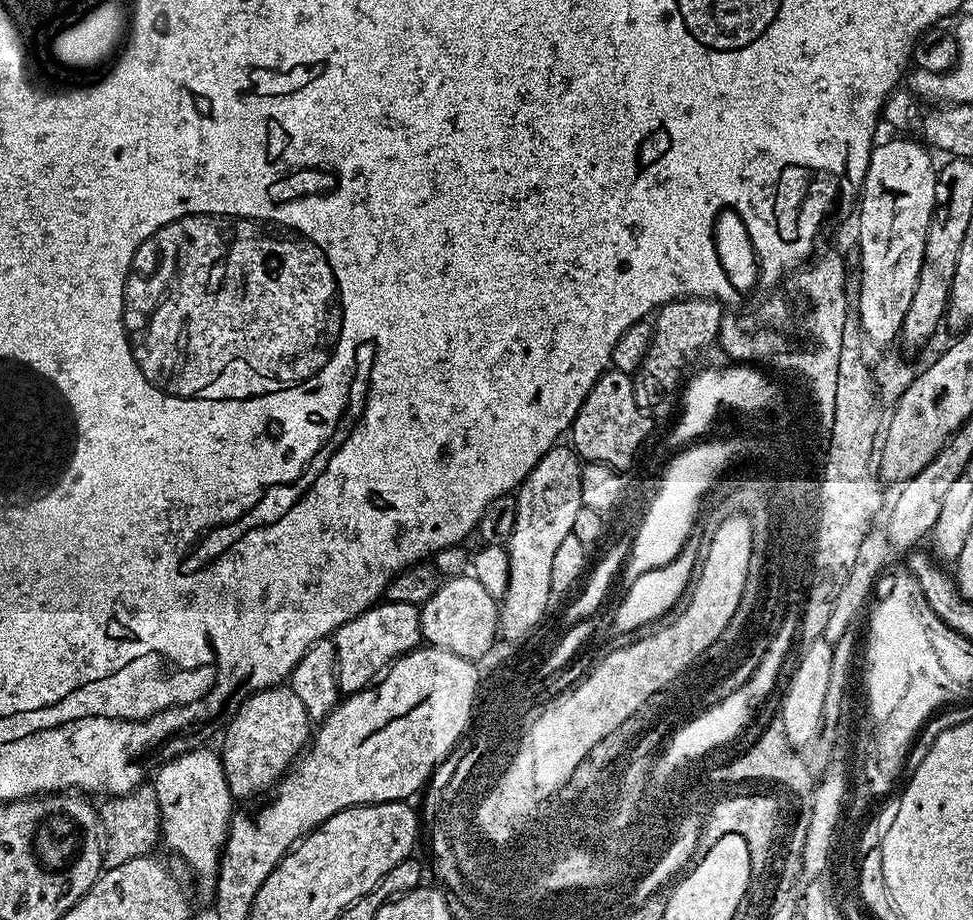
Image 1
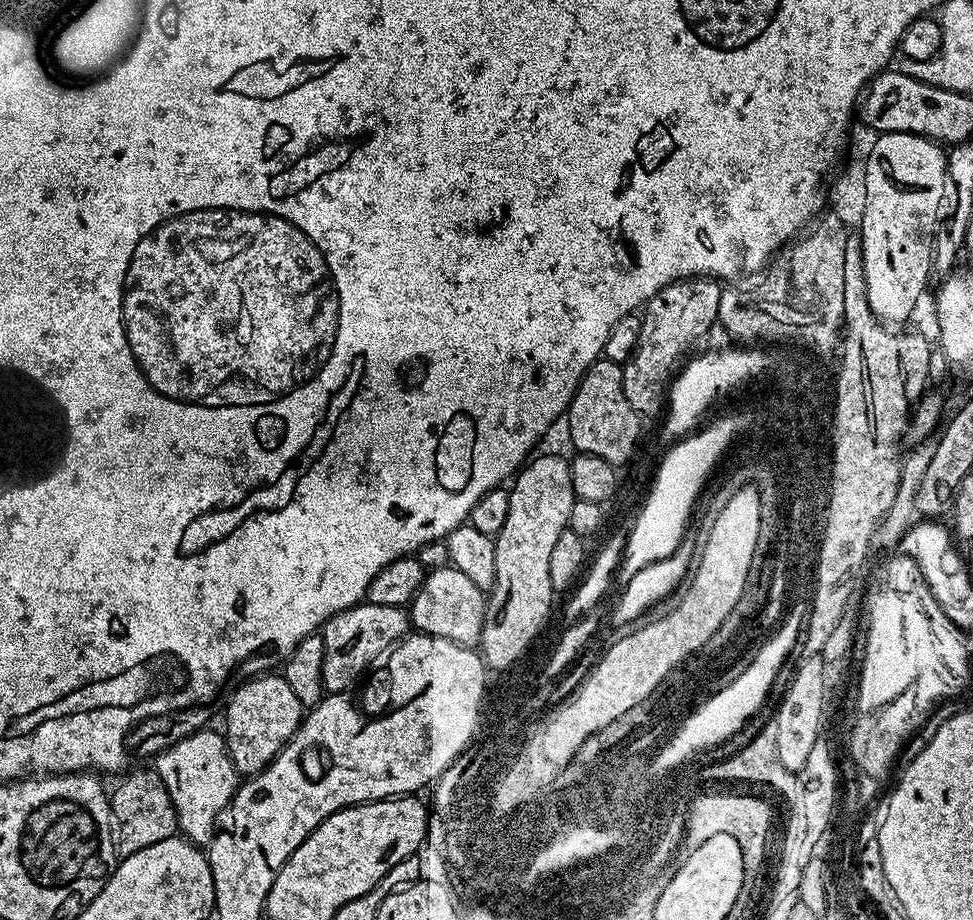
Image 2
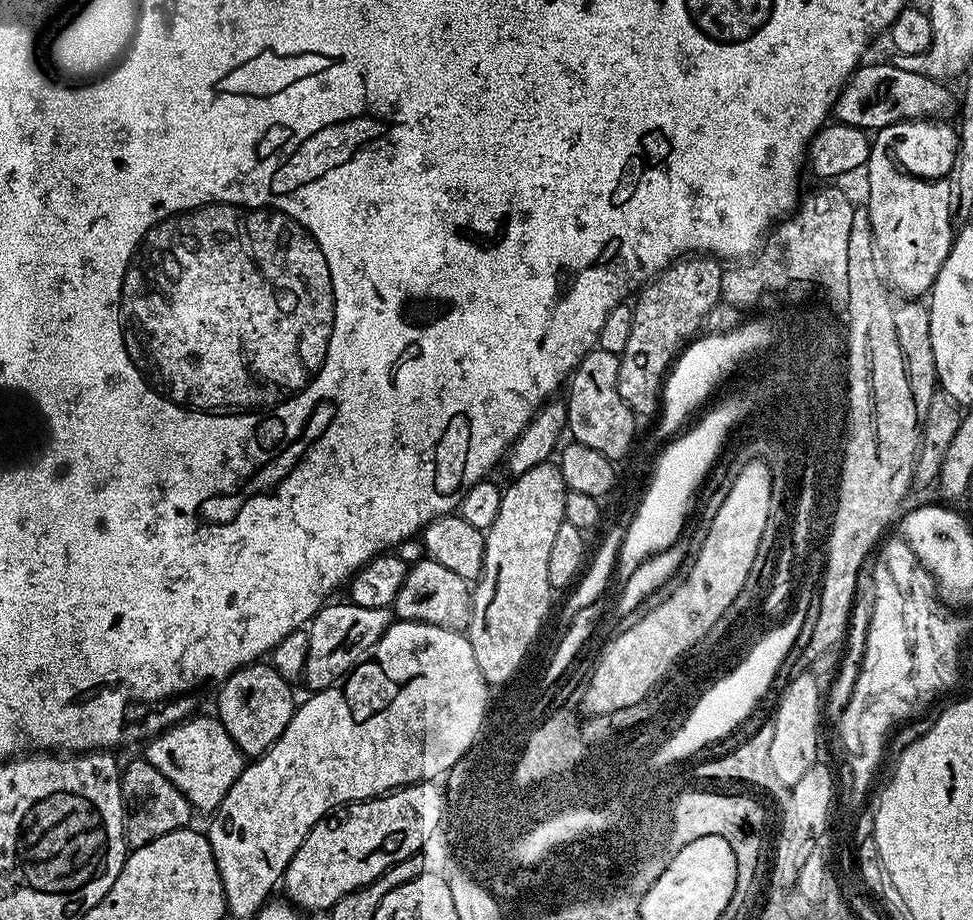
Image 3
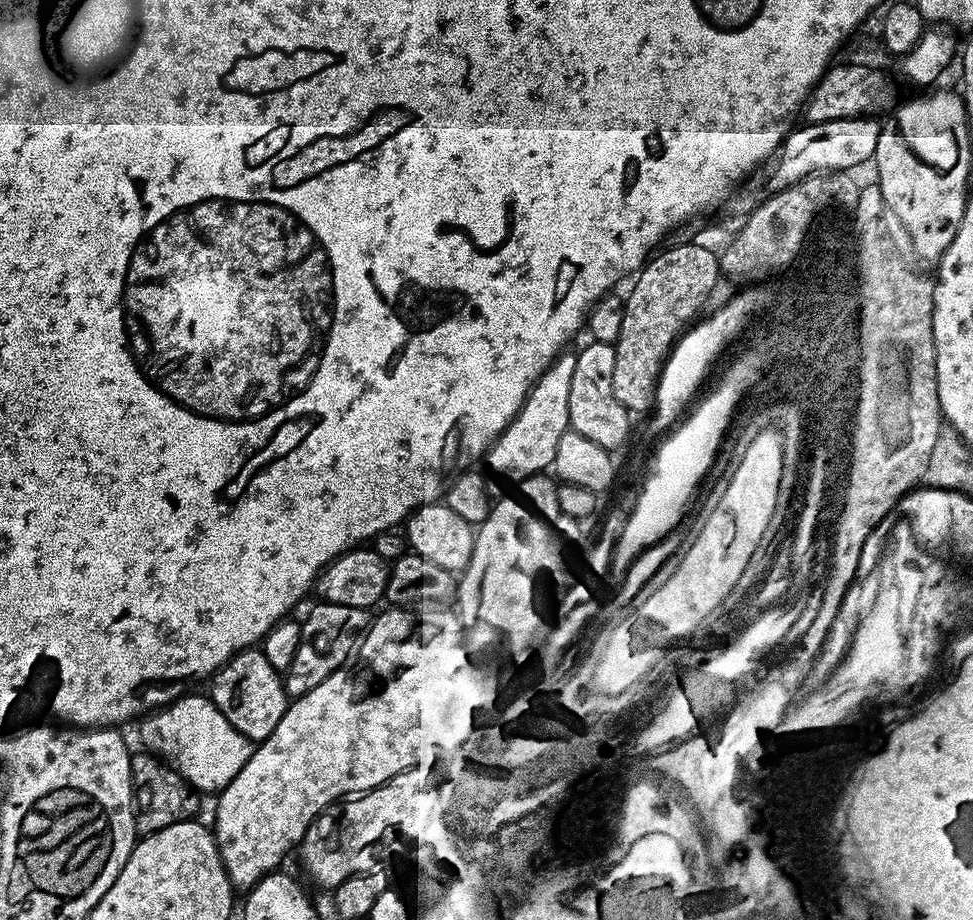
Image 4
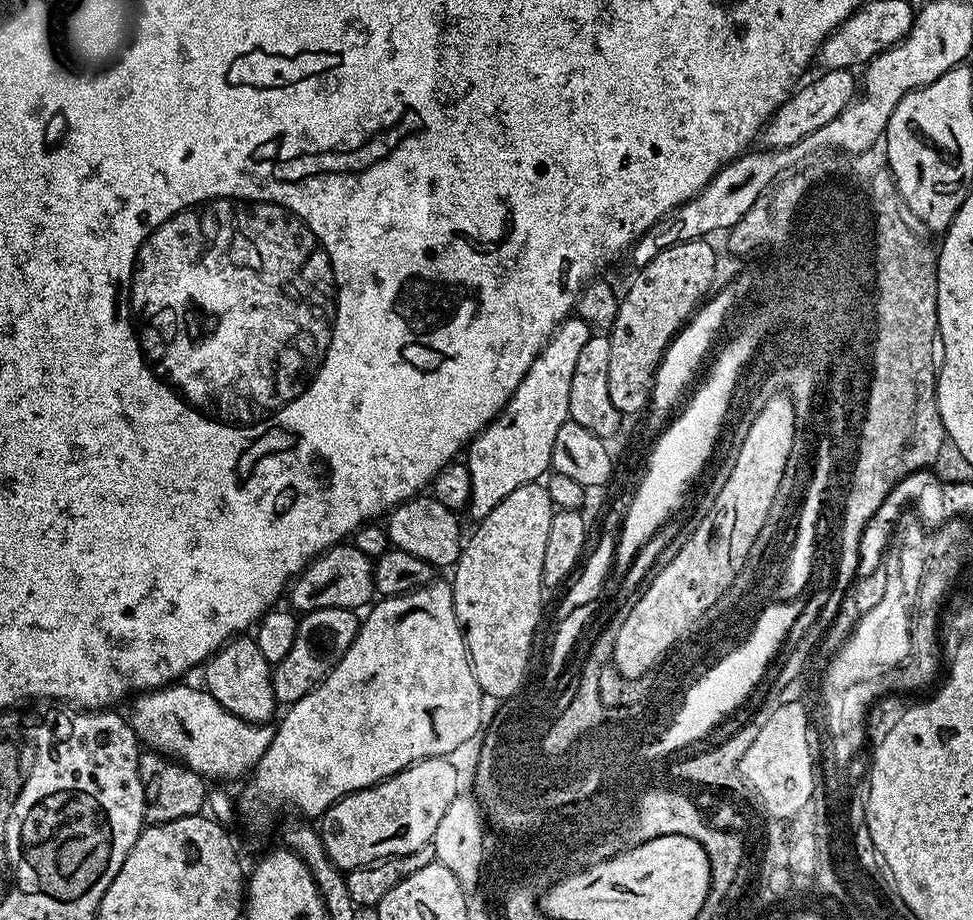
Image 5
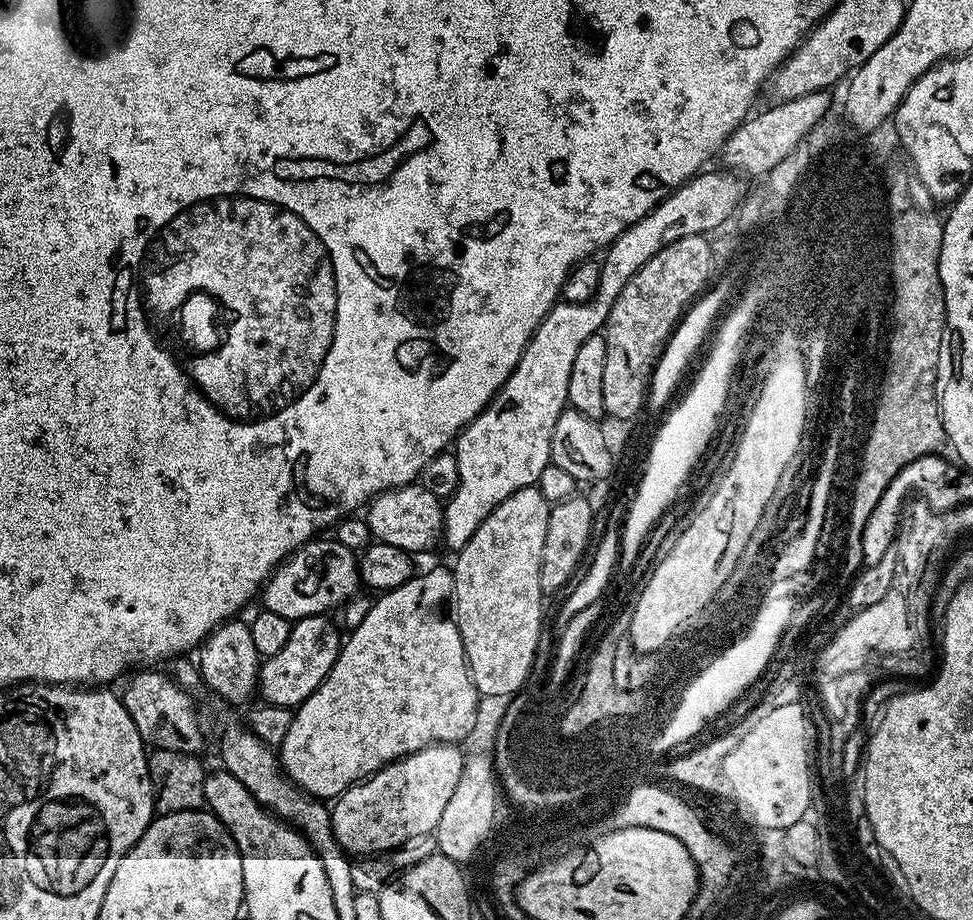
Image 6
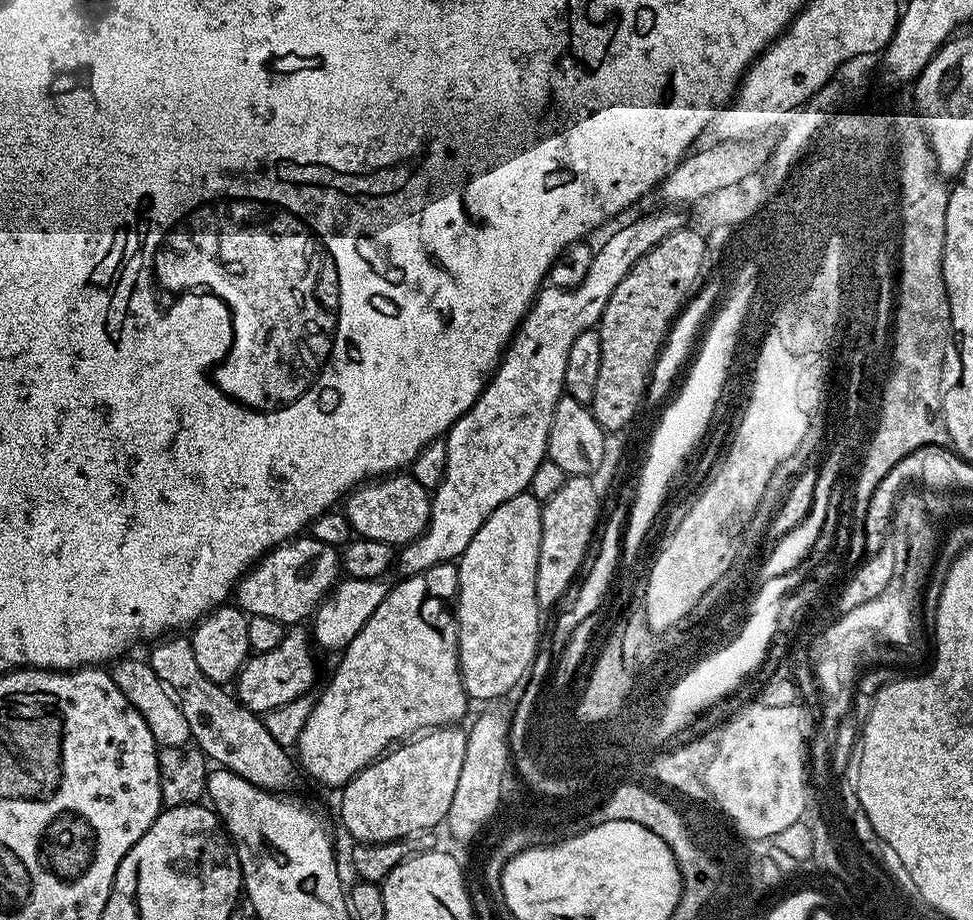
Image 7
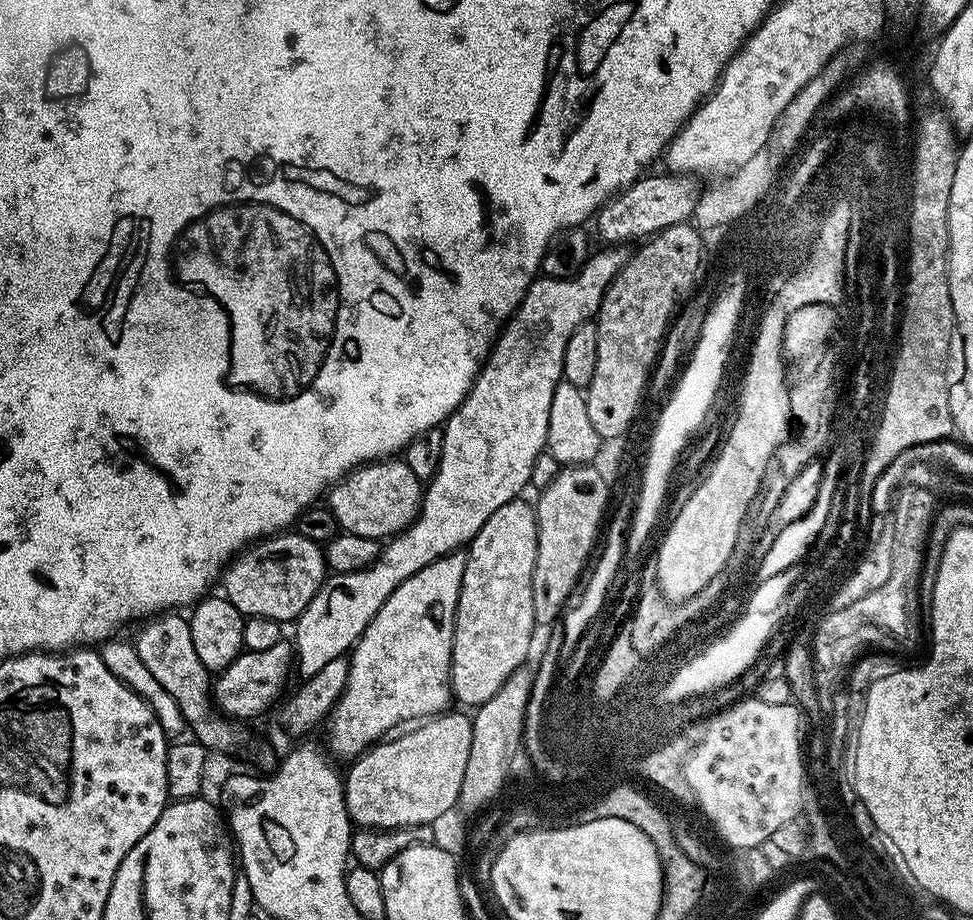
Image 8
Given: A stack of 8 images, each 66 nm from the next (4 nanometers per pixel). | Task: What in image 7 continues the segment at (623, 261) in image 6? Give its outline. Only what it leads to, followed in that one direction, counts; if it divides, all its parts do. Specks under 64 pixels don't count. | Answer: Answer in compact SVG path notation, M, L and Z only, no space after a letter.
M672 206L661 207L661 212L652 212L649 216L642 216L630 224L624 224L617 232L612 232L600 248L594 251L594 262L590 262L590 271L586 278L574 288L541 287L536 293L536 299L532 301L524 321L512 335L512 341L500 357L500 365L492 373L492 379L482 390L482 394L462 414L446 433L448 449L446 450L446 474L444 480L431 493L432 514L428 519L428 529L417 540L411 540L403 545L398 552L398 572L401 577L416 576L419 572L425 572L436 564L447 564L459 561L460 555L470 546L474 534L502 506L502 502L510 502L519 492L529 491L534 470L548 455L548 435L550 434L550 422L554 418L554 406L565 395L564 379L566 378L566 358L570 358L570 346L574 346L574 338L586 330L596 328L599 325L602 314L606 310L606 302L610 302L610 294L634 270L634 266L662 238L670 238L678 230L686 226L683 211Z

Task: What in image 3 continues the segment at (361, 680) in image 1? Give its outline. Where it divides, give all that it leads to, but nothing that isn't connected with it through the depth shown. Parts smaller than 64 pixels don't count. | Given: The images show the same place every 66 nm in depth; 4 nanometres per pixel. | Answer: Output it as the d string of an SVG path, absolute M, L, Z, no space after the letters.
M351 602L332 603L325 603L324 607L317 610L306 628L308 649L302 684L308 687L309 693L321 692L343 681L354 665L360 663L362 657L378 642L378 638L382 638L382 634L386 634L386 630L394 623L391 607L371 608Z

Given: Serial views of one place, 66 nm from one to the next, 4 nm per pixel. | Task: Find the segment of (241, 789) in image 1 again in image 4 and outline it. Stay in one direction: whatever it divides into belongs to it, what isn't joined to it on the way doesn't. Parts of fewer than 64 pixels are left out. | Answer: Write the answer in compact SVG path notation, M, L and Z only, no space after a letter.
M253 646L243 648L237 656L231 656L224 666L211 677L213 704L226 714L226 722L234 726L247 740L259 742L274 734L274 726L282 722L282 714L286 714L290 697L284 688L281 673L276 671L270 662L266 662L263 651Z

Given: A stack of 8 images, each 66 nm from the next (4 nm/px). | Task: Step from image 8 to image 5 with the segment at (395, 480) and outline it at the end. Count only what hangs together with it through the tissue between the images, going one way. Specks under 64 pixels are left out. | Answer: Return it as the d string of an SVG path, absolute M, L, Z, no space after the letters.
M431 494L413 496L404 504L393 508L386 516L388 542L393 548L406 550L406 554L414 554L414 558L422 558L433 569L451 569L460 556L462 536L460 540L460 519L442 502L438 502Z

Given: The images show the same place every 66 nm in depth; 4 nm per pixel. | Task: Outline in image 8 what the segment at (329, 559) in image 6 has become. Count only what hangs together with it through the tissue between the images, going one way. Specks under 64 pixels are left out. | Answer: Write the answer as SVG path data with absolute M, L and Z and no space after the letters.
M285 530L249 546L228 563L222 572L223 595L245 616L294 622L310 606L310 598L326 579L324 550L295 530Z

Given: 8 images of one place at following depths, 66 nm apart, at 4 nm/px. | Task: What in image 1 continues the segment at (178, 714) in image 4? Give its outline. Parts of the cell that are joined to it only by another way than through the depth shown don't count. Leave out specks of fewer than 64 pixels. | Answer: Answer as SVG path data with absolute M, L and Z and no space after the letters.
M208 746L193 747L155 769L154 787L160 803L163 846L177 852L200 875L201 886L211 889L220 871L220 854L228 839L228 825L232 823L234 811L234 797L226 782L223 759L217 753L215 756Z

